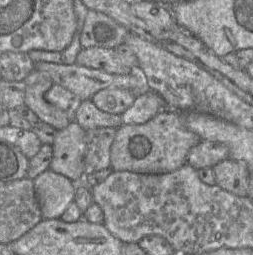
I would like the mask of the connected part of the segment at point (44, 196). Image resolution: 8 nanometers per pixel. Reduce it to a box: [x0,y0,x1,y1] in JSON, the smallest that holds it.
[33,169,75,219]

